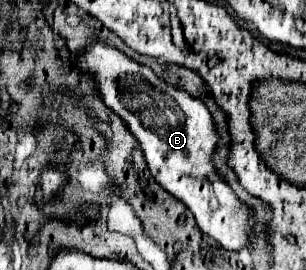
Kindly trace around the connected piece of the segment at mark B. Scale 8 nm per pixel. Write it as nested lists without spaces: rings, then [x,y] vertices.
[[[93,42],[81,54],[79,68],[95,74],[103,102],[113,108],[135,134],[153,178],[193,212],[201,232],[229,252],[251,250],[255,216],[215,168],[221,136],[207,106],[199,98],[167,86],[153,70],[133,62],[117,48],[99,42]]]

